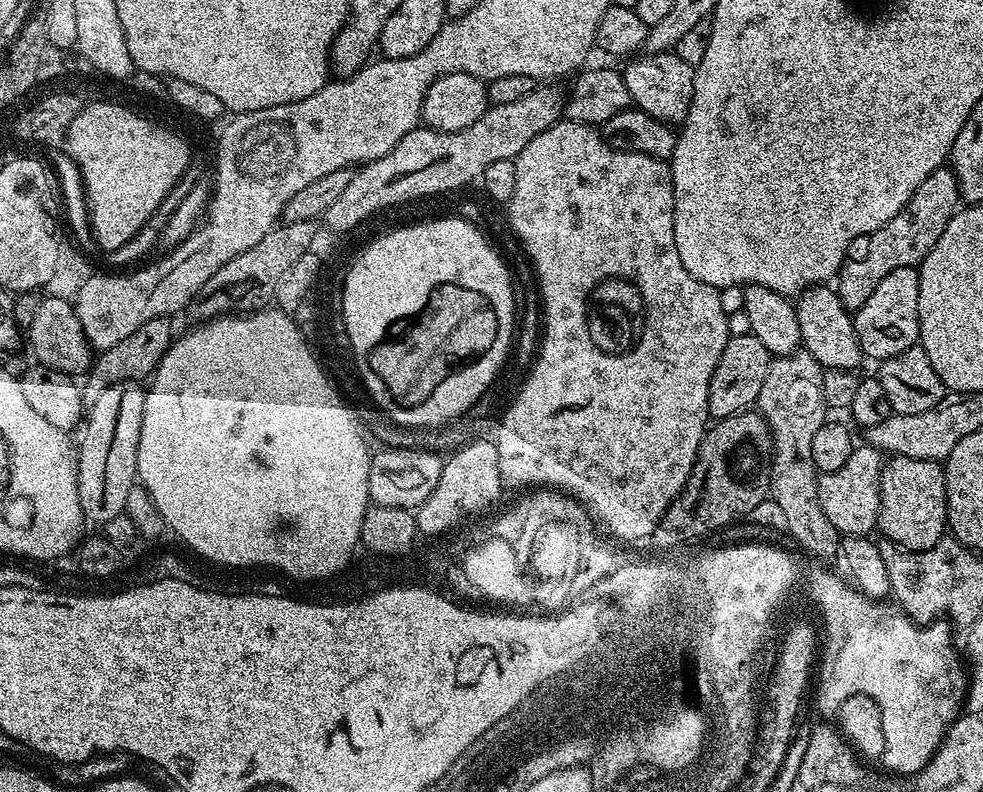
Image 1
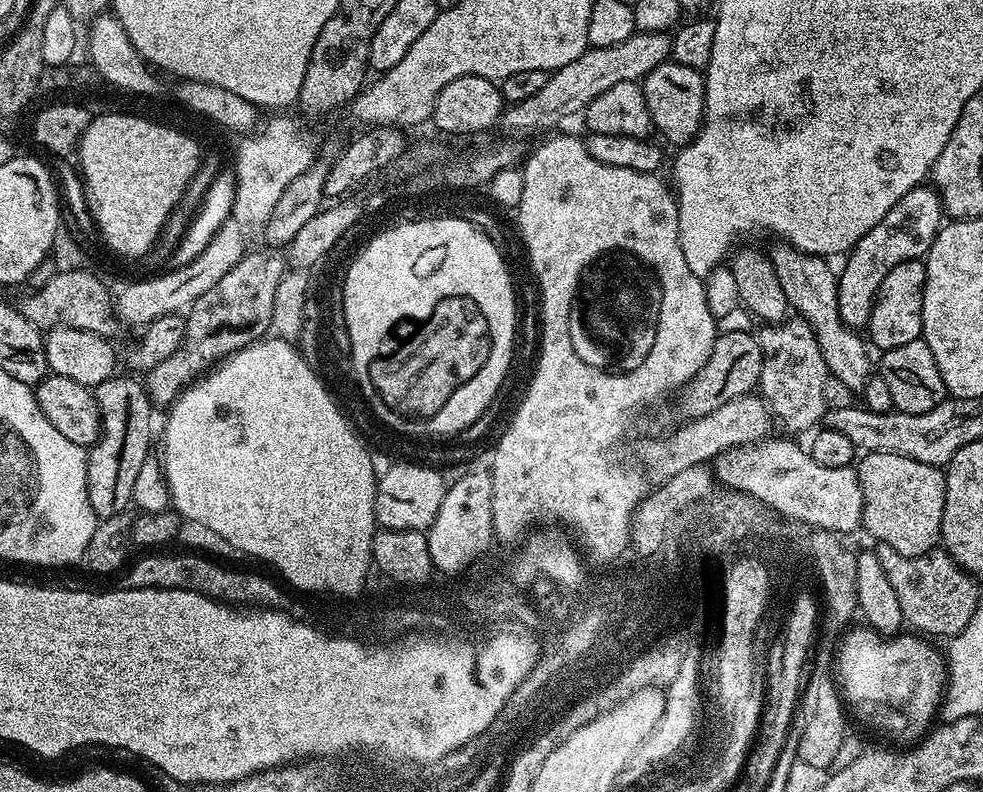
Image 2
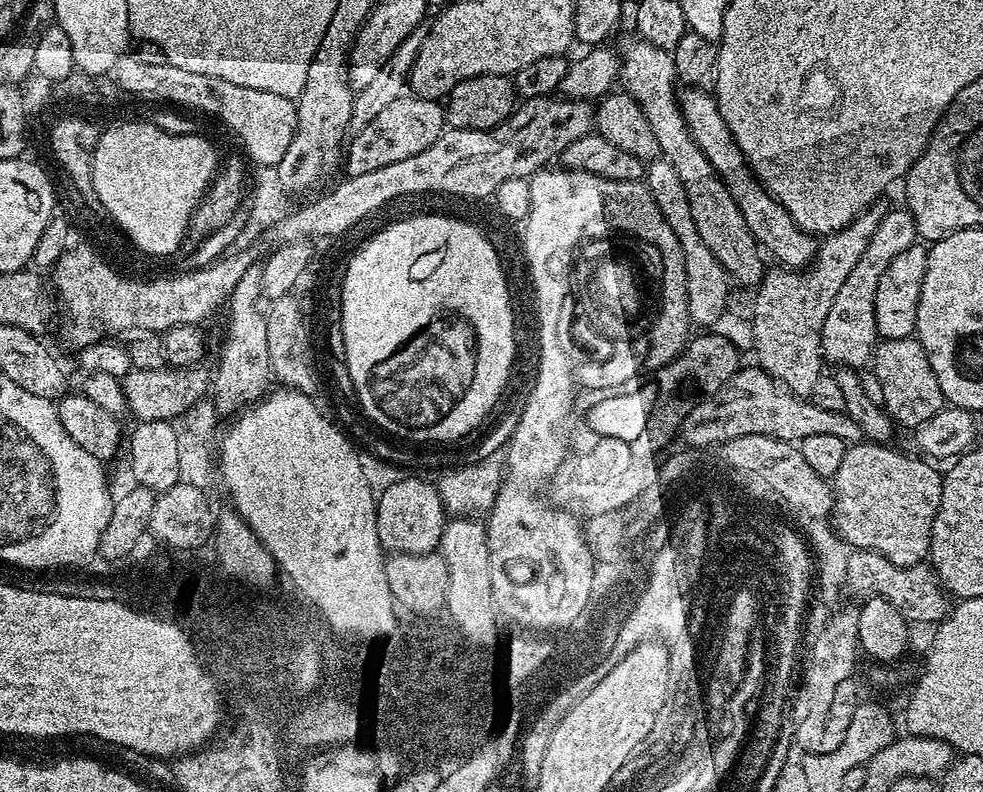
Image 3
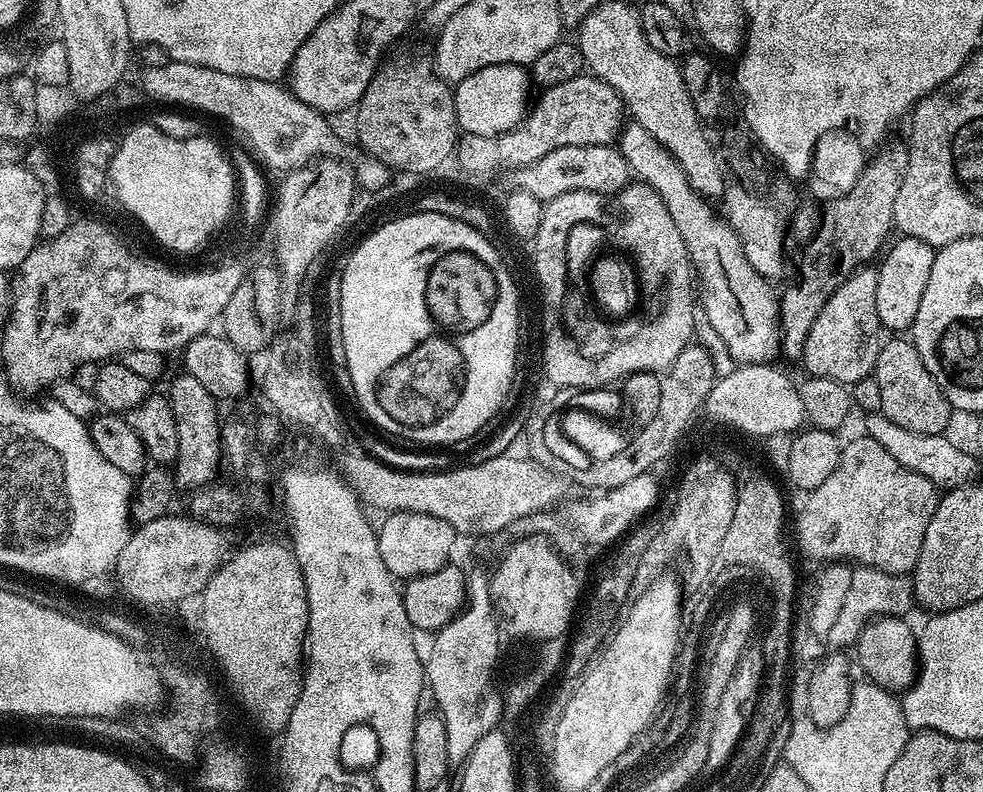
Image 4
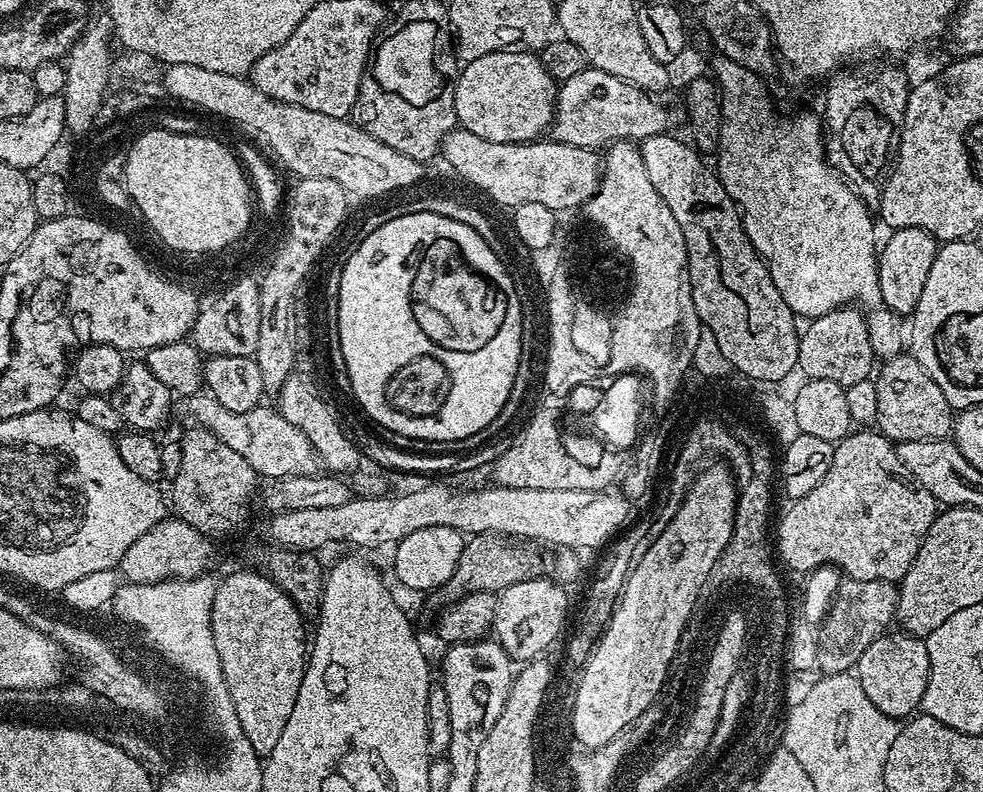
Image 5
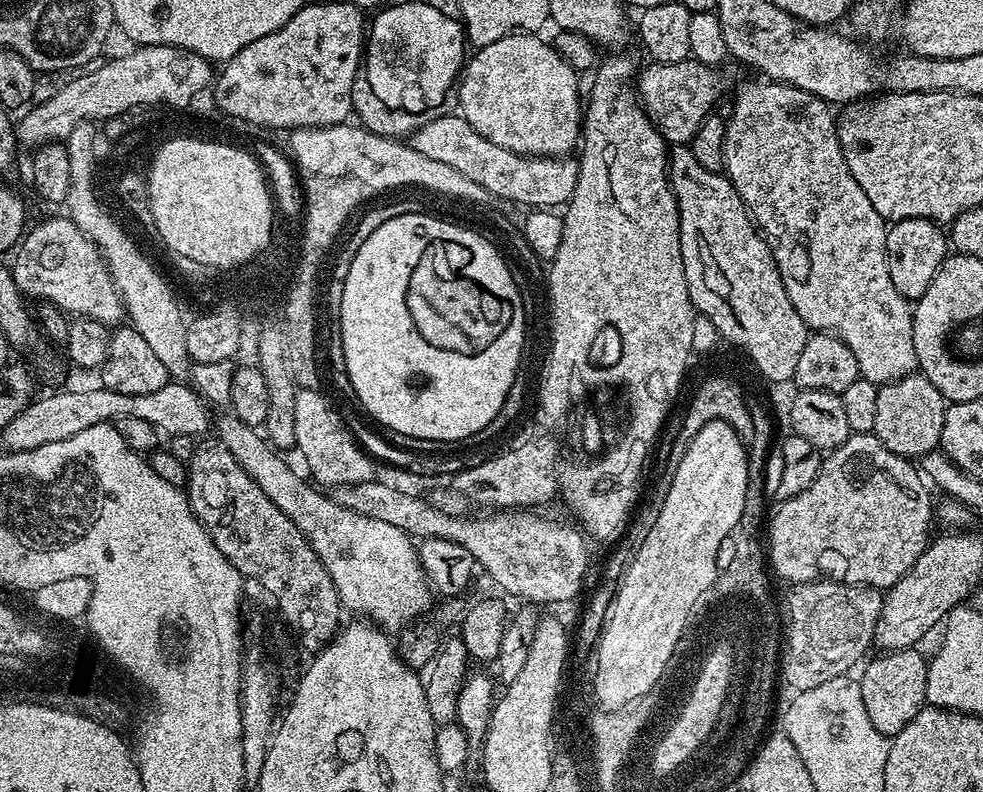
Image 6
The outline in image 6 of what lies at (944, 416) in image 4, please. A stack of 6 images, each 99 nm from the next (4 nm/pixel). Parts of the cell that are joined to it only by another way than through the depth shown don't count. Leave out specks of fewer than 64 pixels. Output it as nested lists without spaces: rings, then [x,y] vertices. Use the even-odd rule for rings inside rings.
[[[922,374],[904,376],[893,384],[881,384],[878,387],[878,410],[874,413],[874,435],[886,450],[898,454],[903,460],[919,461],[920,457],[940,447],[945,407],[944,395]]]

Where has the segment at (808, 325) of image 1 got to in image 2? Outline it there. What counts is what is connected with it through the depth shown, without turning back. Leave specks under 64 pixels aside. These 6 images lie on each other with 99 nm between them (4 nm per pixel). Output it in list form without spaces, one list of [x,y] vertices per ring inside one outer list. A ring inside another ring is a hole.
[[[776,242],[772,249],[767,249],[766,255],[776,268],[778,282],[782,282],[782,294],[786,294],[789,309],[799,319],[805,320],[810,330],[814,330],[828,375],[850,386],[853,394],[863,393],[867,380],[874,375],[874,360],[868,357],[870,348],[865,337],[859,331],[848,328],[846,322],[842,322],[842,314],[838,314],[837,269],[832,269],[825,257],[800,252],[783,242]]]

